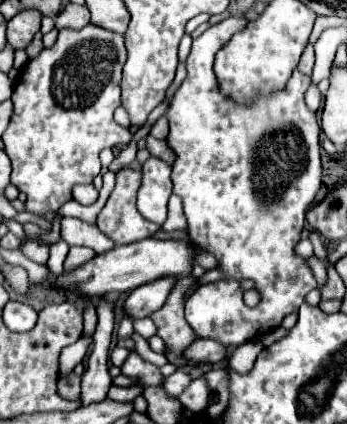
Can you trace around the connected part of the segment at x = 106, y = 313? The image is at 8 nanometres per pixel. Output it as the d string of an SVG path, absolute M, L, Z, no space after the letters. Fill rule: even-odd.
M103 301L97 307L97 315L99 315L99 323L93 335L93 351L89 355L87 371L83 373L83 379L81 379L82 406L103 401L111 387L107 361L109 361L109 345L113 335L113 305Z

